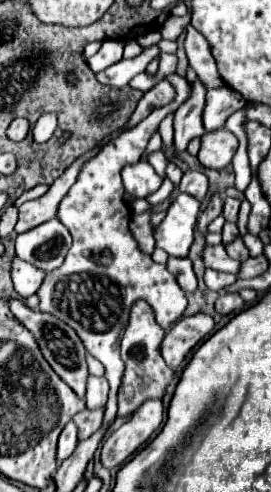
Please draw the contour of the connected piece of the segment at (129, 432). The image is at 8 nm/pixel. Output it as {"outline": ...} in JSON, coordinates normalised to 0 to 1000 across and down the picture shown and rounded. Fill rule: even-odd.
{"outline":[[[539,813],[435,874],[421,874],[376,902],[369,939],[384,951],[450,947],[517,907],[531,907],[576,870],[598,862],[598,813]]]}

